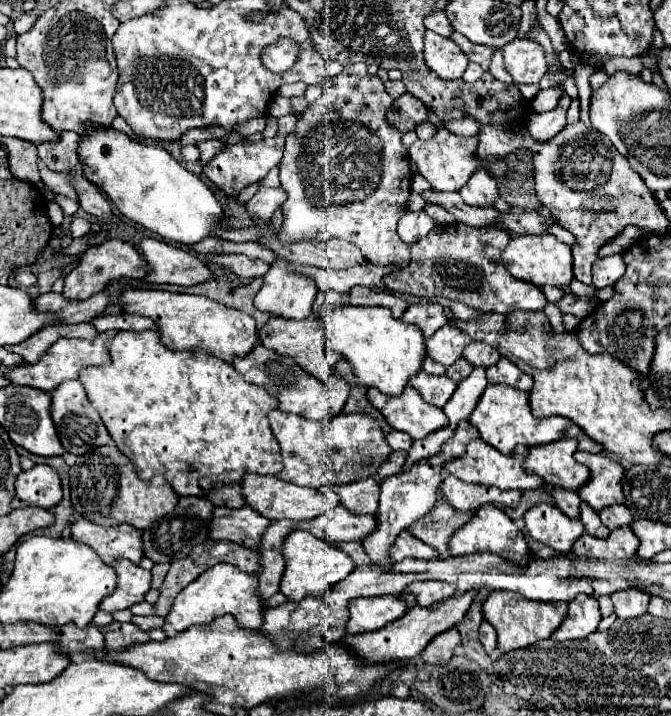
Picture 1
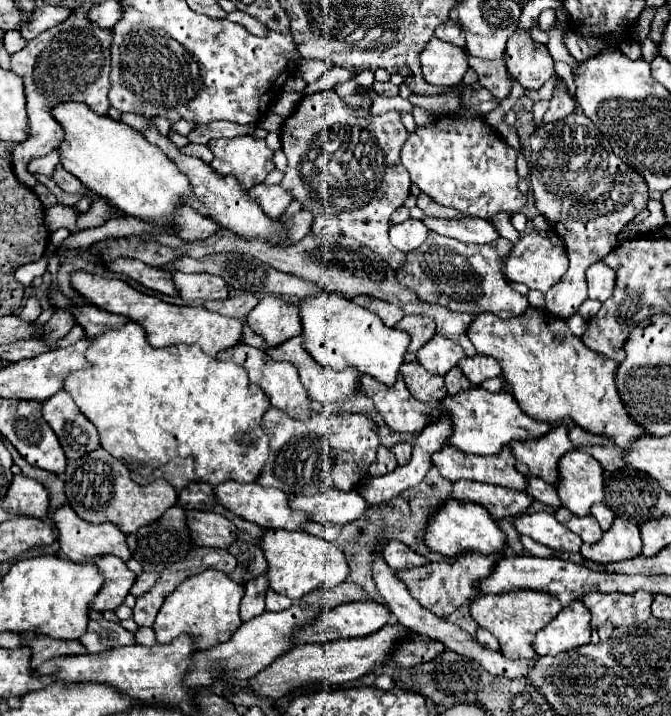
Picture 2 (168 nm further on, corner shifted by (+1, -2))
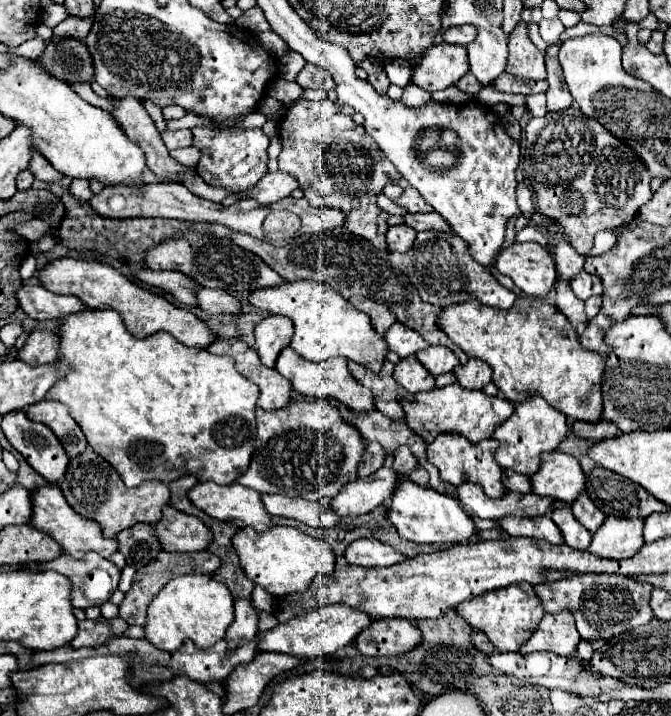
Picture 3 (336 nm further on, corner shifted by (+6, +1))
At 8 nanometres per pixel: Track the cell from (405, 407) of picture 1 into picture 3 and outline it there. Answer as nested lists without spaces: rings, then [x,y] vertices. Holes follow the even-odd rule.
[[[386,360],[380,374],[374,374],[356,362],[348,362],[348,370],[362,386],[372,390],[374,406],[378,412],[382,412],[384,416],[388,416],[392,420],[404,418],[404,410],[400,406],[400,400],[396,400],[396,380],[392,376],[392,370],[394,370],[392,362]]]

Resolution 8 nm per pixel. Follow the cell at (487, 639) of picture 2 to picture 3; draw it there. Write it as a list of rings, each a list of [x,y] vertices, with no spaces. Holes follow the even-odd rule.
[[[474,630],[474,632],[472,632],[472,644],[474,644],[480,652],[494,652],[492,642],[490,642],[490,640],[486,638],[486,634],[480,632],[480,630]]]

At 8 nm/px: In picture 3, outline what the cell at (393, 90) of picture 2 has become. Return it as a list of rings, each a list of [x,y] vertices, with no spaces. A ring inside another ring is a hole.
[[[386,72],[370,74],[370,76],[368,76],[368,82],[374,86],[374,90],[378,90],[378,94],[386,94],[386,90],[388,90],[388,86],[390,86],[390,80],[388,80]]]

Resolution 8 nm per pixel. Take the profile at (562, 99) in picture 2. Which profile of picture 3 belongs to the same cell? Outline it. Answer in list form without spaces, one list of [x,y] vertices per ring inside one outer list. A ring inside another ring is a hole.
[[[546,56],[546,68],[548,68],[548,112],[560,112],[568,106],[572,106],[572,96],[566,88],[566,80],[562,76],[562,68],[558,64],[558,58],[548,58]]]

